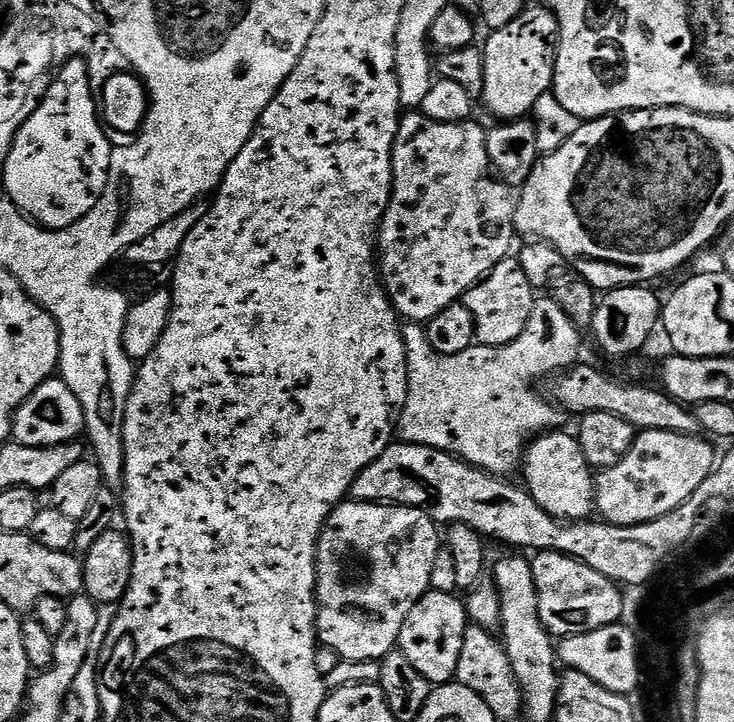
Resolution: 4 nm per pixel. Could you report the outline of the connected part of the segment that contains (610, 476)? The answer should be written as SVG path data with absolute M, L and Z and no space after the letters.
M640 430L636 433L636 440L630 446L626 458L614 466L597 471L594 476L594 508L599 519L606 524L618 527L636 527L639 524L650 523L654 519L670 514L676 507L684 503L718 463L718 453L707 444L707 439L699 435L687 436L681 432L667 432L666 430Z

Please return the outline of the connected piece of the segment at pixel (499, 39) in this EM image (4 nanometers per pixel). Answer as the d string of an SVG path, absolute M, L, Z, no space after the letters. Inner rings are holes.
M543 6L525 7L506 26L495 29L485 44L484 94L482 103L500 122L527 117L535 109L538 98L550 91L556 69L556 41L560 27L556 18Z

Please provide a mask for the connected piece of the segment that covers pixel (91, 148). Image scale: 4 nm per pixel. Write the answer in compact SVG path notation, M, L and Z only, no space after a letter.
M72 64L64 71L64 76L56 80L56 88L48 92L44 108L40 108L36 116L25 118L24 127L18 132L19 138L13 139L8 156L2 162L2 171L7 175L9 198L17 202L18 208L29 220L49 230L69 228L81 220L84 212L96 201L100 189L105 189L110 174L108 144L101 136L103 130L97 127L92 100L88 96L88 84L84 84L87 72L89 68L80 68L80 64Z

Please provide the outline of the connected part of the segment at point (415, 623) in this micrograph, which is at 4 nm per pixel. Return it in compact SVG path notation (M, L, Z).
M428 591L422 599L406 614L406 622L400 631L398 641L398 651L406 658L410 658L410 663L422 678L426 678L428 683L433 686L449 683L455 677L458 670L458 654L462 654L462 638L466 630L470 627L468 609L463 599L459 600L459 595L450 592Z

